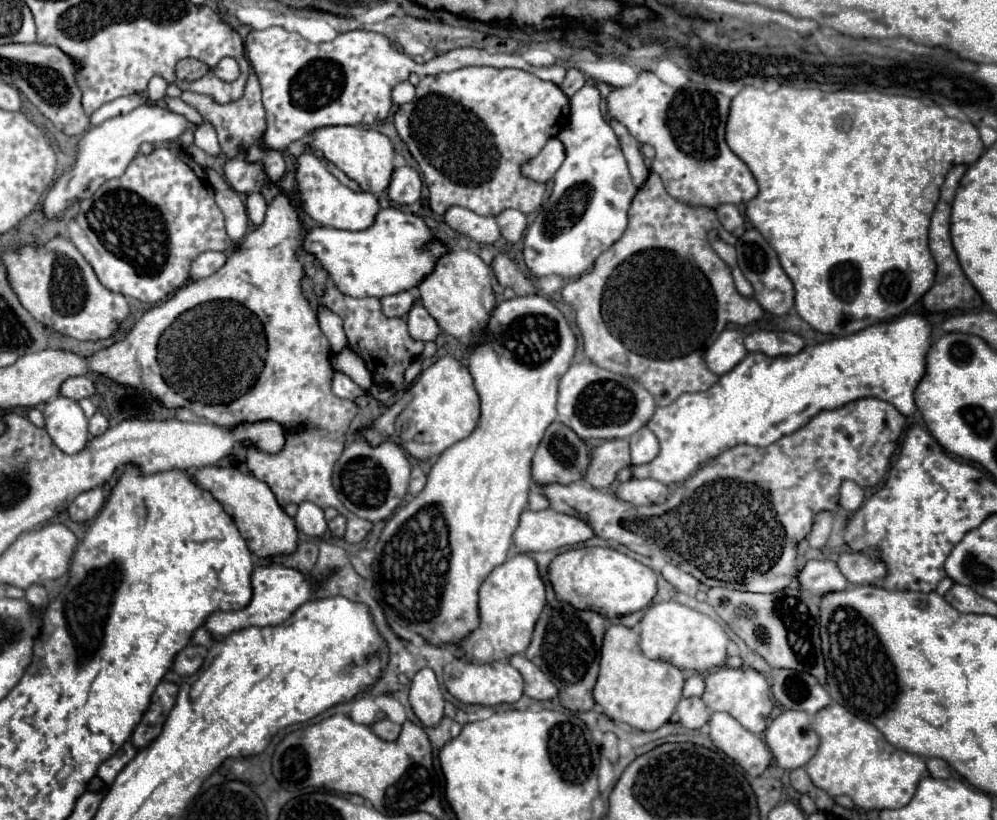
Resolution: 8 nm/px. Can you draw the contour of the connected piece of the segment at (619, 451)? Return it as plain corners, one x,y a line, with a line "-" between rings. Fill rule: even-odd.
625,439
603,441
591,451
585,481
595,489
605,489
615,481
619,469
625,467
631,467
629,443

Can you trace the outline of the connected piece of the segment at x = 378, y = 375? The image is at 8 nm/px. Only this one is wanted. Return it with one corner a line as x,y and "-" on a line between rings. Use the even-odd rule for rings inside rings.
335,285
325,289
325,293
321,297
321,305
329,307
333,313
337,313
343,319
349,347
363,357
369,371
373,373
373,381
375,383
389,383
395,389
403,389
405,387
405,383
403,383
405,369
423,351
423,343
409,337
407,323
403,319
385,317
381,313
381,303
377,297
365,297
365,299
347,297

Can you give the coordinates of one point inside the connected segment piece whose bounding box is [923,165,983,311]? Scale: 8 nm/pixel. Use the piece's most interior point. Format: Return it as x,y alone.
952,290

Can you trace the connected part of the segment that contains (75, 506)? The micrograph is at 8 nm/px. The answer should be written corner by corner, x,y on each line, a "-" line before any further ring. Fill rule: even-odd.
99,487
89,489
81,495
77,495
75,501
69,505
69,517
77,523
85,523
99,513
99,509
103,507
103,501
105,501
105,495

